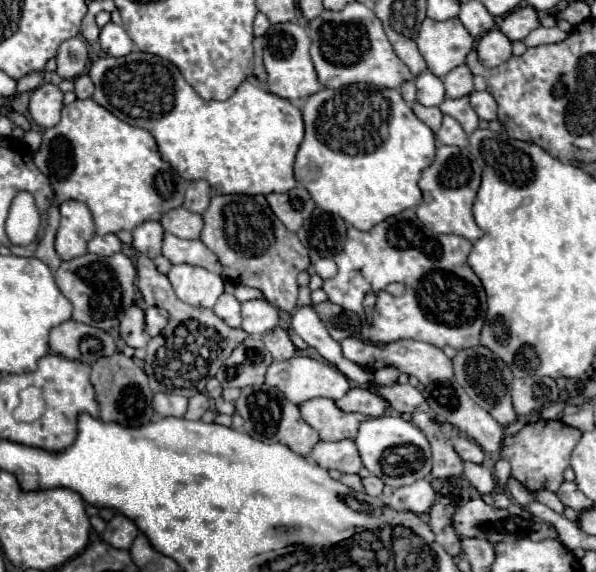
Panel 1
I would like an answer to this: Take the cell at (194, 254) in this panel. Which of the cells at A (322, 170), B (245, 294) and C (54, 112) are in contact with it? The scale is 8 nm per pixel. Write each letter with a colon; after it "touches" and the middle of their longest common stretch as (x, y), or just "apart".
A: apart
B: apart
C: apart

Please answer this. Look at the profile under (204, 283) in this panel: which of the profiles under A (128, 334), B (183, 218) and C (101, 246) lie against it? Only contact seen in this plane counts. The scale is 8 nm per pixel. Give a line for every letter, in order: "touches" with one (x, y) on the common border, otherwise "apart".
A: apart
B: apart
C: apart

